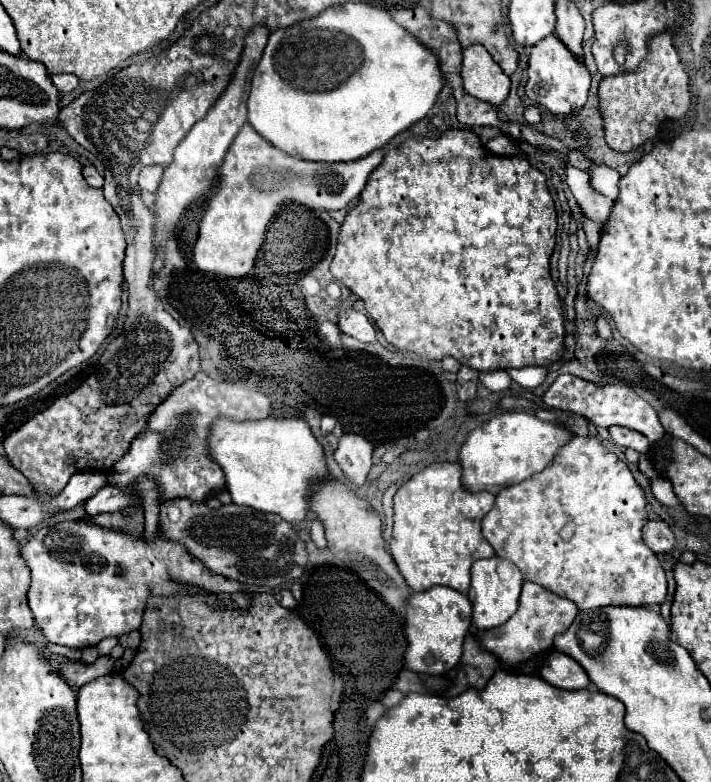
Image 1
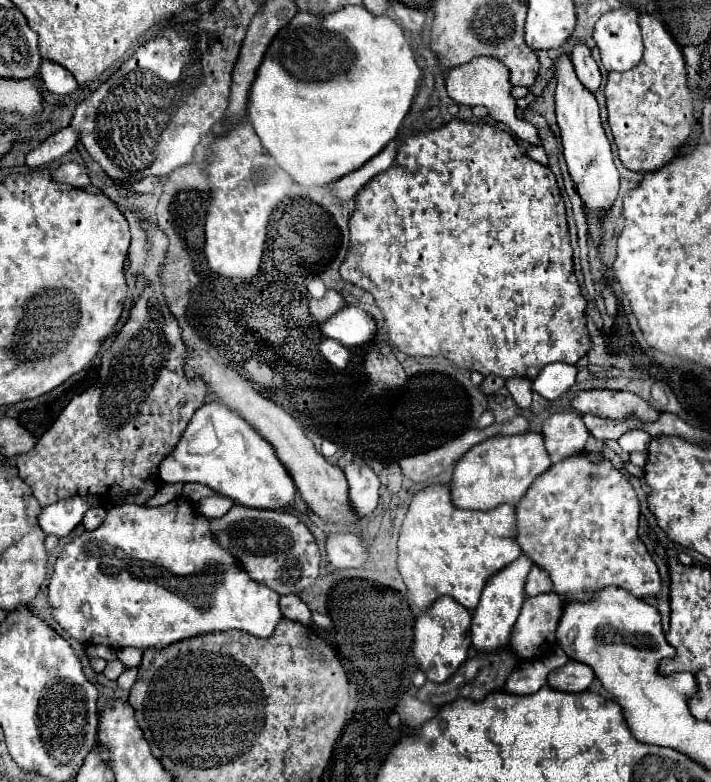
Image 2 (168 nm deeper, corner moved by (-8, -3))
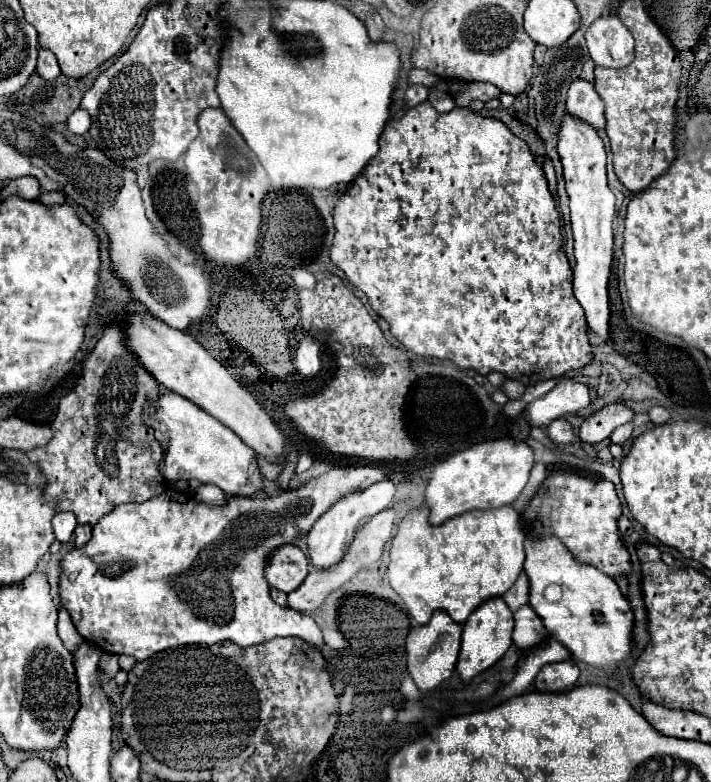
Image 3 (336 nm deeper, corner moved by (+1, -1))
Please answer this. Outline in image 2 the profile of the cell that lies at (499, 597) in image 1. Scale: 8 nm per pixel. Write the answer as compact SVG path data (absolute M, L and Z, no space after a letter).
M521 554L513 564L509 564L505 570L497 572L485 586L483 594L481 594L481 602L473 612L473 622L471 622L471 642L473 648L477 652L497 652L509 646L511 634L513 634L513 626L517 622L517 616L521 612L525 594L525 578L527 572L531 570L533 562L529 562L529 558L525 554Z

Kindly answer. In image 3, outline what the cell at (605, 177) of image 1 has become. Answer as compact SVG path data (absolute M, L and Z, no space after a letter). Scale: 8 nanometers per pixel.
M564 112L558 128L558 154L564 166L566 192L570 196L570 218L574 232L574 296L586 312L588 326L600 336L608 338L608 278L612 266L612 218L614 192L606 178L606 152L598 132L584 120Z

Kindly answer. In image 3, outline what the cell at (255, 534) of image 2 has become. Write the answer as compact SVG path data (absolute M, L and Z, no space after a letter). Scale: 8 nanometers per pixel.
M284 544L272 550L268 566L264 568L264 576L272 588L288 594L304 582L308 570L310 570L308 556L296 544Z

